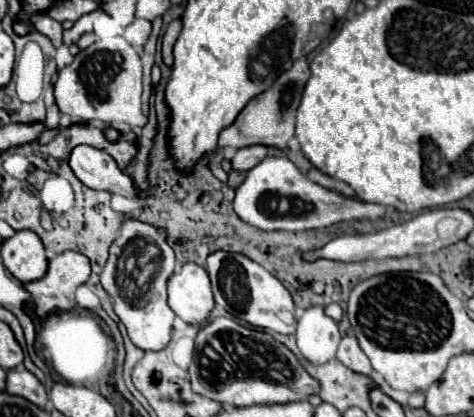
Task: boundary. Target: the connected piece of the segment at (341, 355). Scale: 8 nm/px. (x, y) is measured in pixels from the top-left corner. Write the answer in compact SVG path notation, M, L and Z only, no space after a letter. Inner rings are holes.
M344 336L344 338L342 338L342 342L340 342L340 346L338 346L338 352L336 352L336 358L338 358L344 366L350 366L350 370L354 370L354 372L360 372L360 374L366 374L366 376L372 374L370 360L368 360L368 356L362 352L356 336Z

